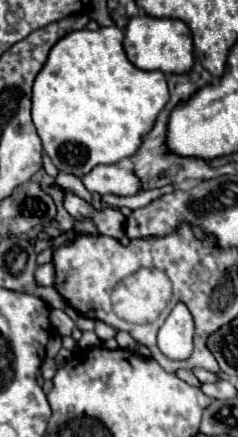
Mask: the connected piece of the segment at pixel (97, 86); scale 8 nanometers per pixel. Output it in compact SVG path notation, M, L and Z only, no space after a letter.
M111 25L99 27L97 31L71 31L65 39L59 39L51 47L45 67L41 67L37 79L33 81L31 117L37 127L37 135L43 141L43 149L55 167L81 177L95 165L109 165L131 157L141 145L141 135L153 127L167 101L169 91L165 75L161 71L141 71L129 63L123 51L123 31Z

